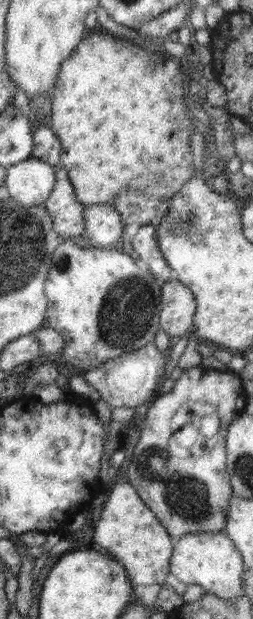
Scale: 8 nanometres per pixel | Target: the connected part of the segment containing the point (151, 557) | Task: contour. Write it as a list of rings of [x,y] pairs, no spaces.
[[[115,482],[106,491],[108,497],[104,502],[103,514],[94,527],[94,542],[115,556],[127,571],[127,576],[134,586],[163,585],[170,573],[173,538],[163,528],[153,511],[141,500],[131,483]]]

